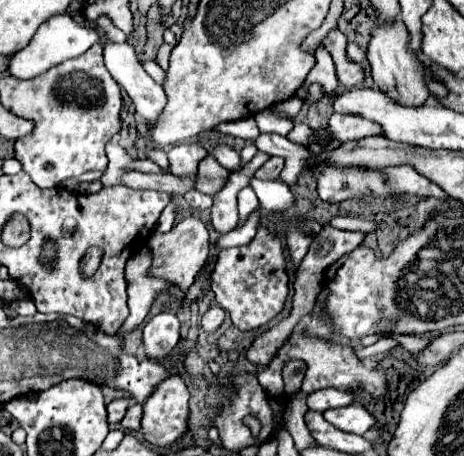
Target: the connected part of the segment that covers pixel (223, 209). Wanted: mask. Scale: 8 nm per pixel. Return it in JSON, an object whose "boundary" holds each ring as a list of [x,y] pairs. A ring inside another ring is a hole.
{"boundary":[[[258,151],[252,160],[239,172],[231,173],[223,189],[213,196],[211,223],[217,233],[227,233],[237,227],[239,213],[237,196],[240,190],[250,184],[252,177],[270,157]]]}

